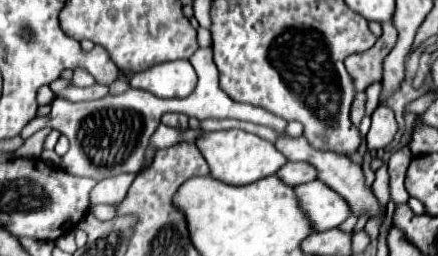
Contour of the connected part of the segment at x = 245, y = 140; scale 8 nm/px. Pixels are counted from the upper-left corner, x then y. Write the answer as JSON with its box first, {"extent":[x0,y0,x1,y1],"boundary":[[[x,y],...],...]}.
{"extent":[195,129,287,185],"boundary":[[[241,129],[203,133],[201,137],[197,137],[195,145],[203,153],[203,157],[209,165],[211,177],[219,179],[227,185],[245,185],[245,183],[259,181],[261,177],[275,175],[279,171],[279,167],[287,163],[287,159],[275,149],[273,143],[269,143],[269,141],[265,141],[253,133],[241,131]]]}

